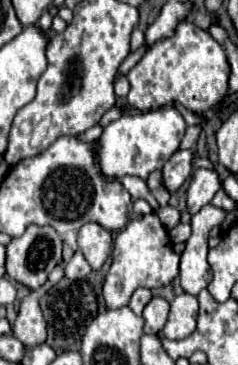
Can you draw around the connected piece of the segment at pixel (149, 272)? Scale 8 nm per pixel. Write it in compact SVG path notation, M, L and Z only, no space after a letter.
M156 214L142 216L142 218L132 218L124 230L120 230L114 238L114 248L112 248L112 264L106 274L104 286L102 286L102 296L106 300L108 308L120 308L130 302L132 292L140 286L144 288L162 288L168 286L176 276L178 276L178 264L180 258L174 254L172 240L162 226L160 218Z

